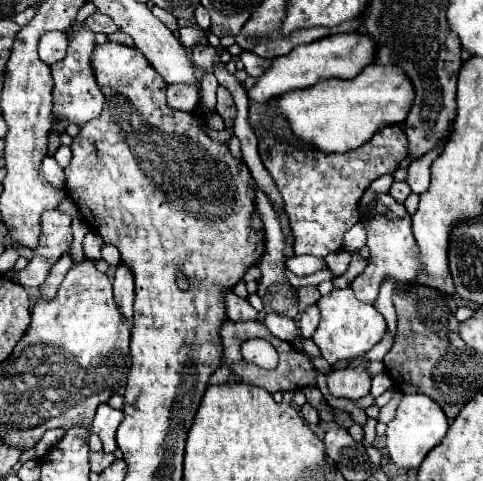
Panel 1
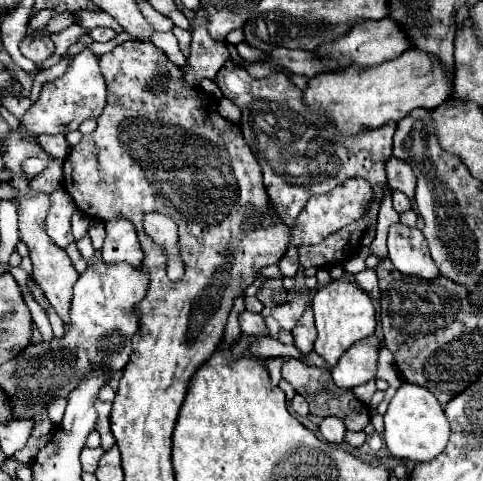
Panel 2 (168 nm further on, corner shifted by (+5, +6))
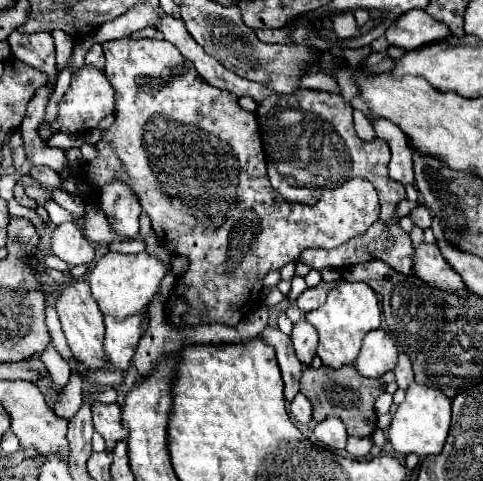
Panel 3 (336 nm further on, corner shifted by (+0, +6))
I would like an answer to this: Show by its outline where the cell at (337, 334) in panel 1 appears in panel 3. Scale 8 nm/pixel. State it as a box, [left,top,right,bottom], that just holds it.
[306,282,380,368]

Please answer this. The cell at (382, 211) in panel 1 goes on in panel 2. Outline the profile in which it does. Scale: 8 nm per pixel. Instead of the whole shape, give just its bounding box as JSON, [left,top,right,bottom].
[387,222,439,280]

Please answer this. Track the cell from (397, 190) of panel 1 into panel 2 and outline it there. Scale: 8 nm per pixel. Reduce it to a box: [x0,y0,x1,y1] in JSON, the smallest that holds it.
[393,192,411,214]

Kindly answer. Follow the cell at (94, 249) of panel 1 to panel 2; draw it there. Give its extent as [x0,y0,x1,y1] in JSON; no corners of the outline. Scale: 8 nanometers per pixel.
[71,210,89,240]

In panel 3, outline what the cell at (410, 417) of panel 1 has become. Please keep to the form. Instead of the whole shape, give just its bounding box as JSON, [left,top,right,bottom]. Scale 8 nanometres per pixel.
[388,382,450,456]

